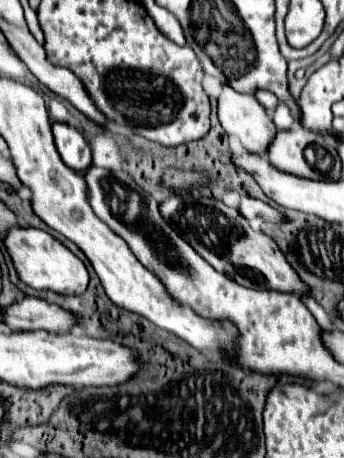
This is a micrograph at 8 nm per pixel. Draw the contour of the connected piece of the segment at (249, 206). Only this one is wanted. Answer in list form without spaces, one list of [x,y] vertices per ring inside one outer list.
[[[249,197],[241,199],[239,213],[247,219],[261,219],[261,221],[269,221],[269,223],[281,223],[283,221],[281,213],[271,209],[267,203],[257,201],[257,199],[249,199]]]

